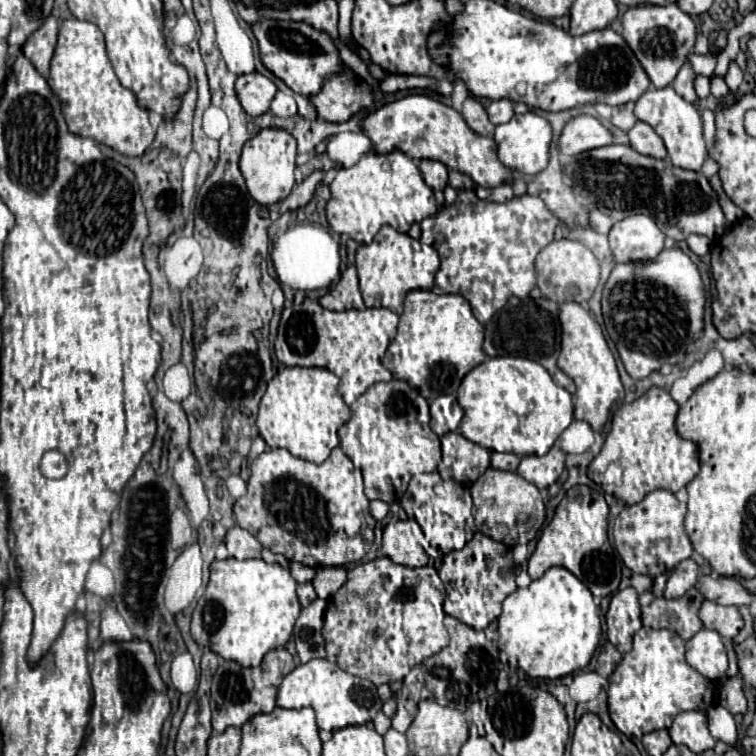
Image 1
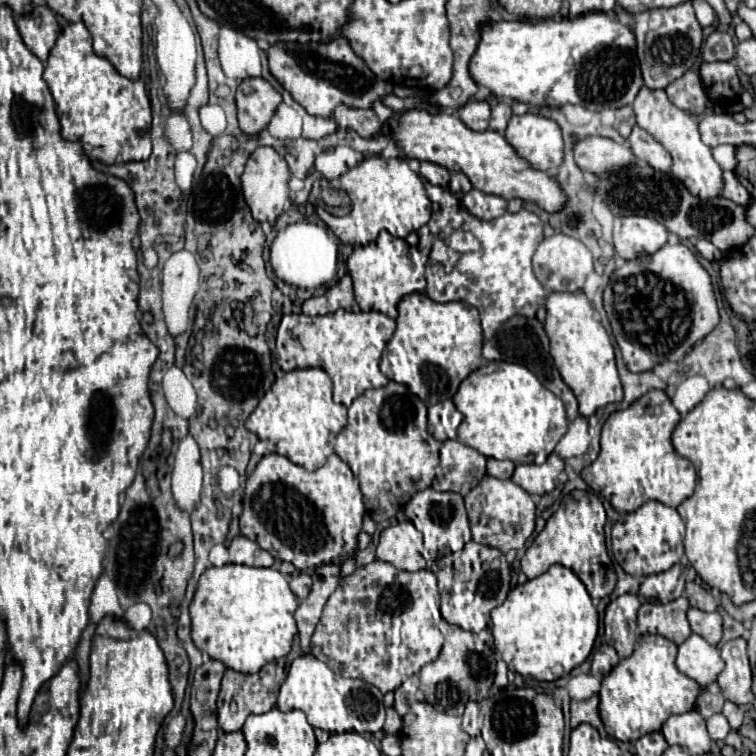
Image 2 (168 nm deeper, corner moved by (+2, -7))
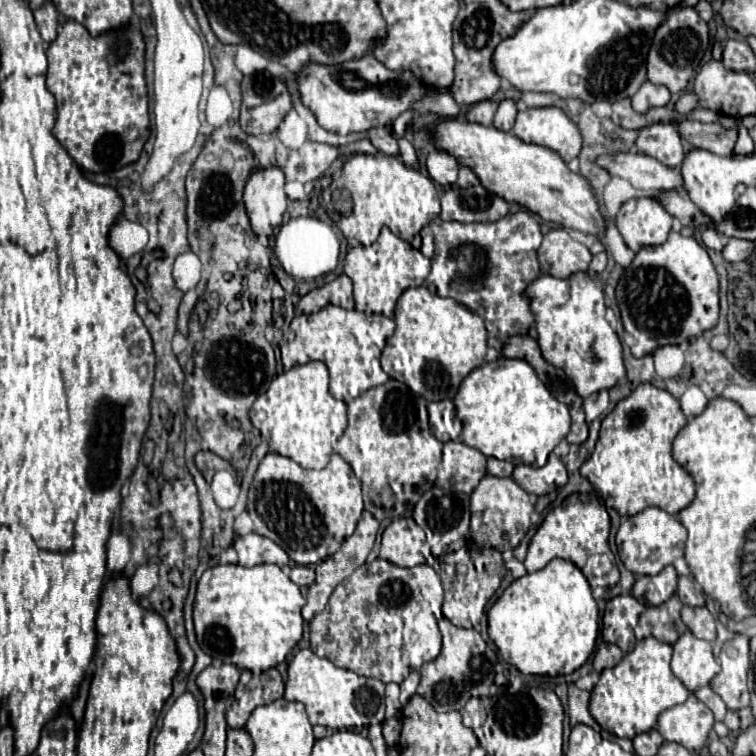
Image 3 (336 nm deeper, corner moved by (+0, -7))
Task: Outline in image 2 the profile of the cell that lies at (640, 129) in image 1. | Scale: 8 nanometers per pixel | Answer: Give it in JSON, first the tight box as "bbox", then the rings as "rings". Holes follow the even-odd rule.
{"bbox":[627,126,671,172],"rings":[[[635,126],[631,136],[627,138],[627,142],[629,142],[629,146],[639,162],[645,162],[661,172],[667,172],[671,168],[669,152],[647,130]]]}

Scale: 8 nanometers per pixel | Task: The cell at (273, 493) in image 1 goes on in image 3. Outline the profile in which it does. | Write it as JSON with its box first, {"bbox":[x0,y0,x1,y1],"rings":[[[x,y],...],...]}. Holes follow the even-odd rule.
{"bbox":[247,452,363,564],"rings":[[[269,452],[261,460],[253,484],[249,488],[247,512],[255,524],[253,532],[271,538],[275,544],[279,544],[295,564],[317,564],[319,560],[325,560],[327,556],[335,554],[341,548],[343,540],[347,540],[355,532],[355,526],[363,512],[361,482],[339,454],[333,454],[323,470],[305,470],[291,458]]]}

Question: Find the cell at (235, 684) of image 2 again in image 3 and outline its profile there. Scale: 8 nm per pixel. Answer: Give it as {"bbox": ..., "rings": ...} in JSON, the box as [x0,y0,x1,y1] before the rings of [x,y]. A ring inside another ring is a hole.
{"bbox":[227,668,285,728],"rings":[[[269,668],[255,676],[253,672],[243,670],[237,690],[233,694],[233,704],[227,710],[227,726],[229,728],[243,728],[249,714],[261,706],[275,702],[283,696],[285,684],[277,668]]]}

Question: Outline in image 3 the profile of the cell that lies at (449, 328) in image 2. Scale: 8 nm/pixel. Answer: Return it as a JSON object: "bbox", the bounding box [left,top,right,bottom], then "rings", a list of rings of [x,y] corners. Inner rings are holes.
{"bbox":[381,286,487,402],"rings":[[[425,286],[407,288],[401,294],[395,308],[395,324],[395,334],[381,354],[381,368],[427,402],[453,398],[463,378],[485,362],[487,330],[483,318],[451,298],[435,296]]]}

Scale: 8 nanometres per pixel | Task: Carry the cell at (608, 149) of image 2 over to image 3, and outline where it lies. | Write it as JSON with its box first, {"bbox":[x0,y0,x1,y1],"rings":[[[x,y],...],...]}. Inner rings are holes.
{"bbox":[597,152,683,192],"rings":[[[639,152],[601,156],[597,164],[603,166],[611,176],[629,180],[633,188],[643,190],[643,192],[683,188],[683,178],[681,178],[679,168],[667,168],[659,160],[639,154]]]}

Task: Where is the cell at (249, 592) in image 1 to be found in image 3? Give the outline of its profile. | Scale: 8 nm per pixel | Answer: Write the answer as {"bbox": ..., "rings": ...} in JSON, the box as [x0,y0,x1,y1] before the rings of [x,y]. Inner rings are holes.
{"bbox":[193,564,305,674],"rings":[[[217,564],[203,572],[197,586],[193,620],[199,646],[211,658],[259,674],[281,664],[301,640],[303,606],[305,598],[299,586],[275,564],[259,564],[253,568]]]}

